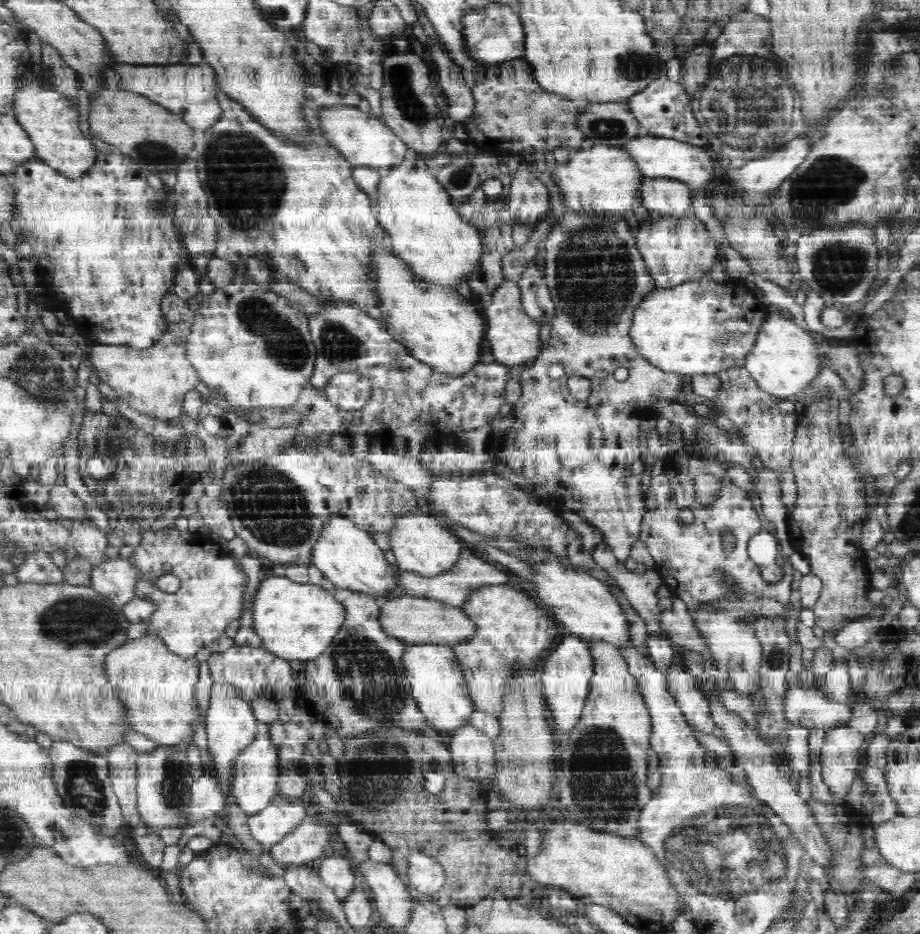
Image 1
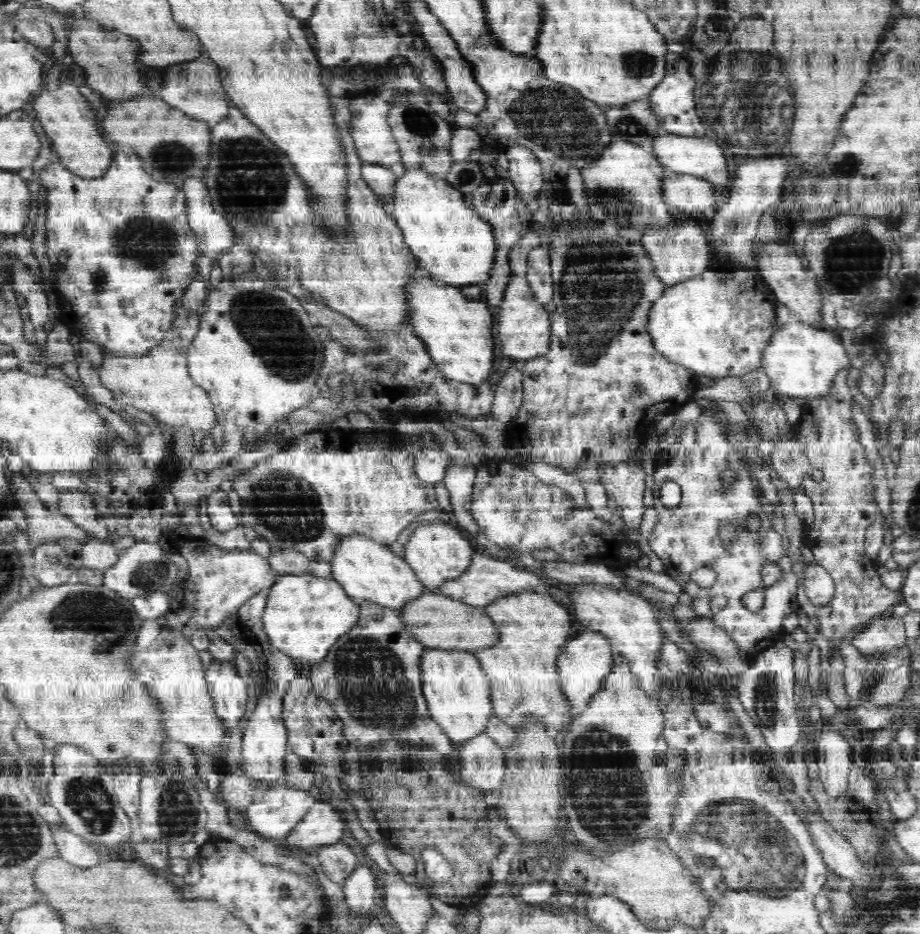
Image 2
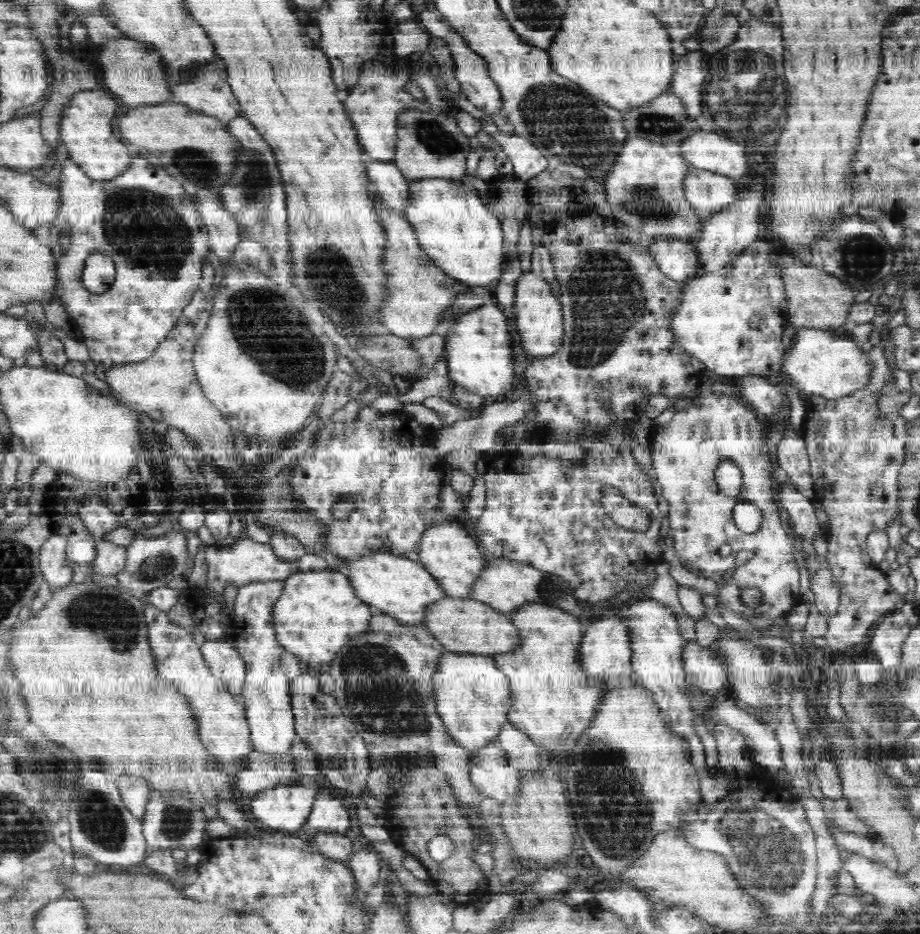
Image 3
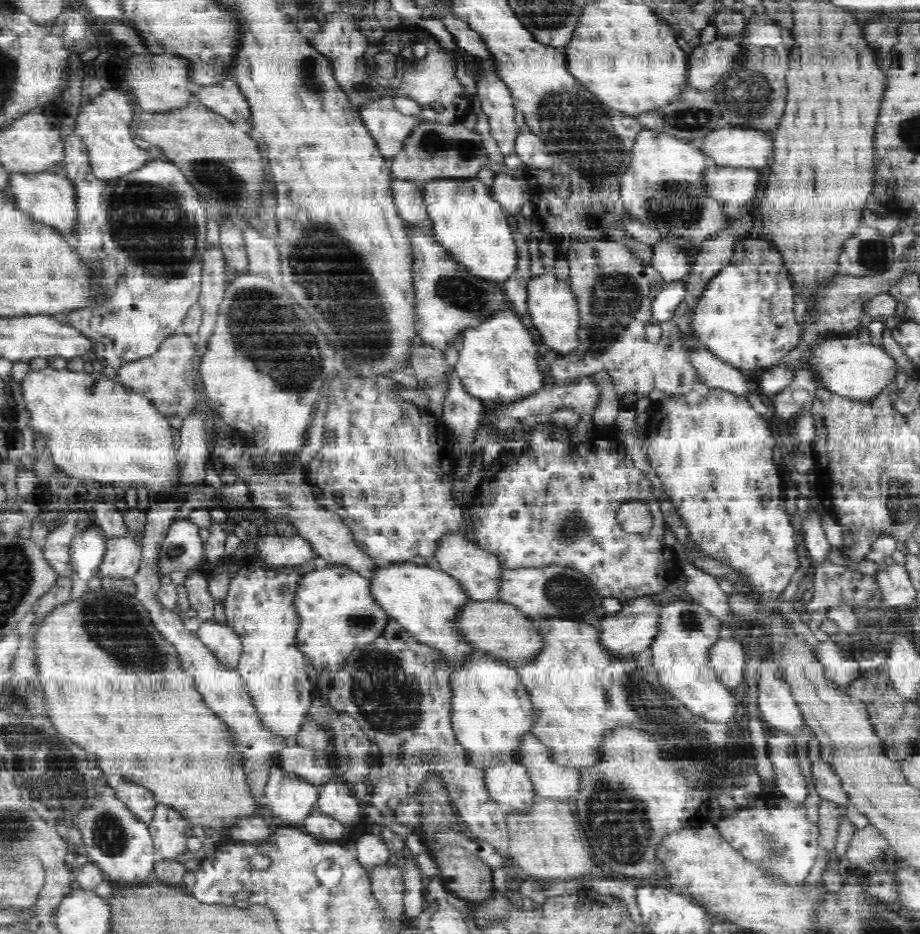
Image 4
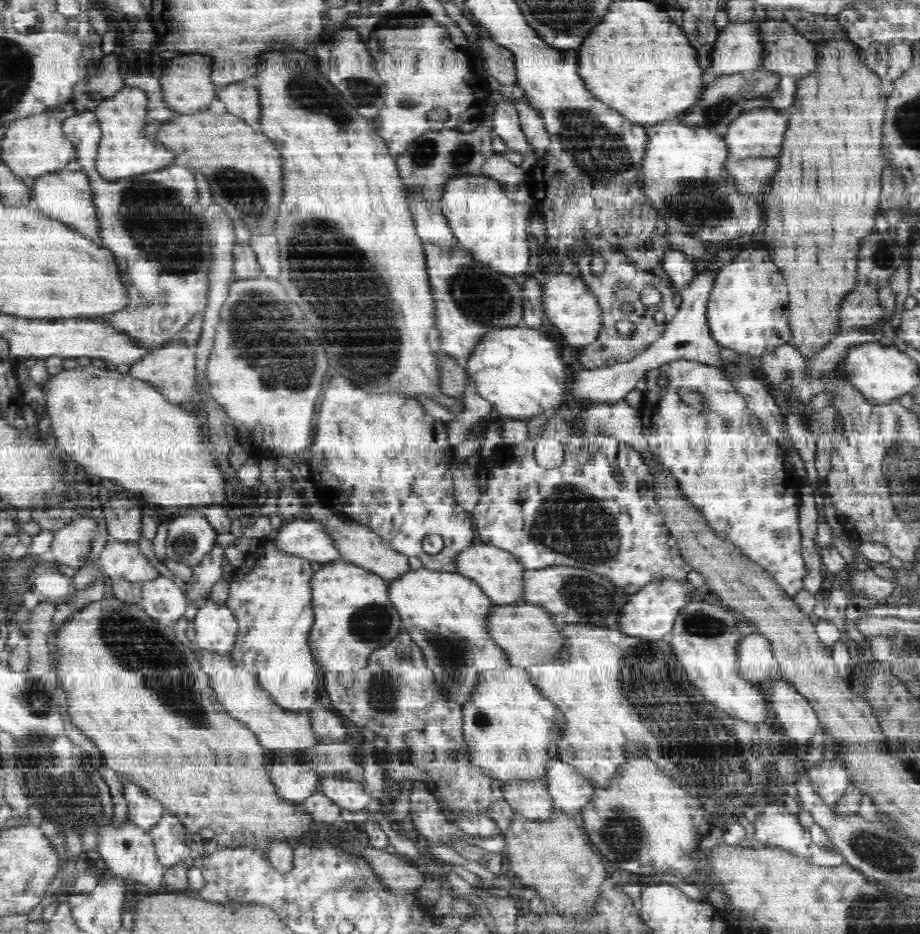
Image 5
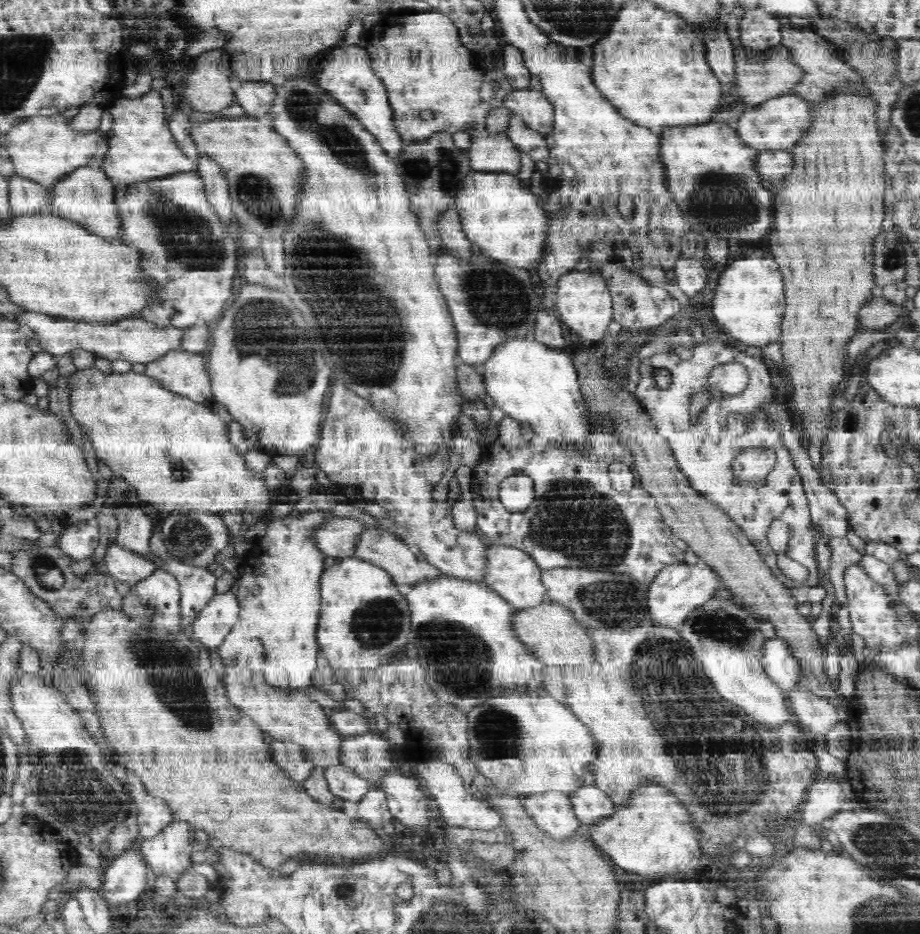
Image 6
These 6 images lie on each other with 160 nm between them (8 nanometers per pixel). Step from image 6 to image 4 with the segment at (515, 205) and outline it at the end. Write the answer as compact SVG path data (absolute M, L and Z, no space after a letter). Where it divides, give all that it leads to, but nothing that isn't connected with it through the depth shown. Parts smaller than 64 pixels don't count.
M477 177L445 178L427 182L426 204L435 224L436 242L451 251L453 257L472 275L505 281L518 267L518 247L514 240L515 223L502 204L494 199L492 187Z

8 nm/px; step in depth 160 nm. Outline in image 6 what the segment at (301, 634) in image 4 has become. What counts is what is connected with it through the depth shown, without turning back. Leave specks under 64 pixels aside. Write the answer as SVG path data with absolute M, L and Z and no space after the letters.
M348 557L341 559L336 565L332 565L329 569L325 570L325 573L321 578L321 614L319 621L319 628L317 632L317 642L319 649L323 652L323 655L328 659L329 664L332 664L334 668L352 668L352 666L358 666L362 668L374 668L378 669L380 666L384 666L386 663L396 660L396 654L400 654L402 650L405 650L406 645L410 644L410 636L412 631L412 610L410 604L405 597L405 590L400 585L394 582L393 576L388 570L381 566L376 566L374 563L363 558Z

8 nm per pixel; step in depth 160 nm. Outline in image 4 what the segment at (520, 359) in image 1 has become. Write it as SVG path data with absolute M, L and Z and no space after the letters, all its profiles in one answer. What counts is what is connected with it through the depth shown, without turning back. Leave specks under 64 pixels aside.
M554 266L543 276L534 278L529 284L529 315L531 322L539 330L541 342L561 355L576 350L581 343L581 314L577 294L568 280L558 280Z

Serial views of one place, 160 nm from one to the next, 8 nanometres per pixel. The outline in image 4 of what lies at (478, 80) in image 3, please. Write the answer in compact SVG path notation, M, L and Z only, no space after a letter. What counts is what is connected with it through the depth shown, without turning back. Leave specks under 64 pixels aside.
M485 76L477 84L481 108L488 116L490 135L498 142L504 156L516 152L519 128L514 114L517 110L507 84L498 77Z

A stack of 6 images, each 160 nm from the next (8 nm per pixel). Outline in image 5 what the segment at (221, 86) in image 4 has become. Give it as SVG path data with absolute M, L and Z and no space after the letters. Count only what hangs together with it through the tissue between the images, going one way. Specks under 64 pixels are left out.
M238 81L222 86L218 96L228 112L243 118L250 126L260 128L261 96L258 87Z

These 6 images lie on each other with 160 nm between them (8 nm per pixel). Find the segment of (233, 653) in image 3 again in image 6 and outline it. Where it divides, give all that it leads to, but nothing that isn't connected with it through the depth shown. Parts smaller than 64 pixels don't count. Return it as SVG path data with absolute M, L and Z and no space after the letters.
M232 591L216 593L194 622L194 636L208 650L219 648L240 618L240 601Z

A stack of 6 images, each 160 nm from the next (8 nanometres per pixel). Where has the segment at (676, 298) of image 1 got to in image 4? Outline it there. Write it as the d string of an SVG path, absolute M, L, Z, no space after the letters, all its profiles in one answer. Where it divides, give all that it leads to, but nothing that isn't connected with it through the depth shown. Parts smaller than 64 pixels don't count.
M741 240L726 268L716 276L698 302L691 326L702 342L722 360L747 371L771 368L800 340L794 318L794 290L782 268L778 250L764 240Z

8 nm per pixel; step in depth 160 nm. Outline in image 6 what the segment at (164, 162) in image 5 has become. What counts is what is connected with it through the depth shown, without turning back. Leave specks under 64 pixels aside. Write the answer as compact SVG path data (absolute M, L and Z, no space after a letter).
M152 89L137 99L124 97L109 108L113 115L113 128L110 131L110 150L101 168L118 187L131 187L198 170L196 162L180 150L169 124L166 124L166 108L160 91Z

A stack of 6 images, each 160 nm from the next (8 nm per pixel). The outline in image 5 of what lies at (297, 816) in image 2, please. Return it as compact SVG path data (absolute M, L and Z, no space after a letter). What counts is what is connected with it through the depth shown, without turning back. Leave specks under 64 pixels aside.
M280 762L272 772L274 784L278 786L278 796L302 802L310 796L321 782L321 775L315 768L306 768L304 762Z

